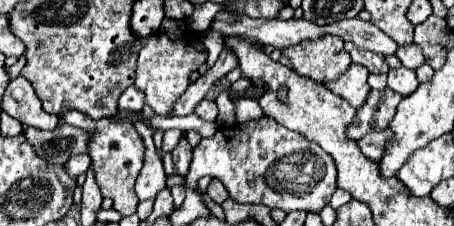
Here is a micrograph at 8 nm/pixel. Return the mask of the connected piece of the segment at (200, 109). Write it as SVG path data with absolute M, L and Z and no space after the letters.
M202 99L198 105L196 105L196 111L194 111L198 117L206 119L206 121L214 121L216 115L218 115L218 107L212 99Z

